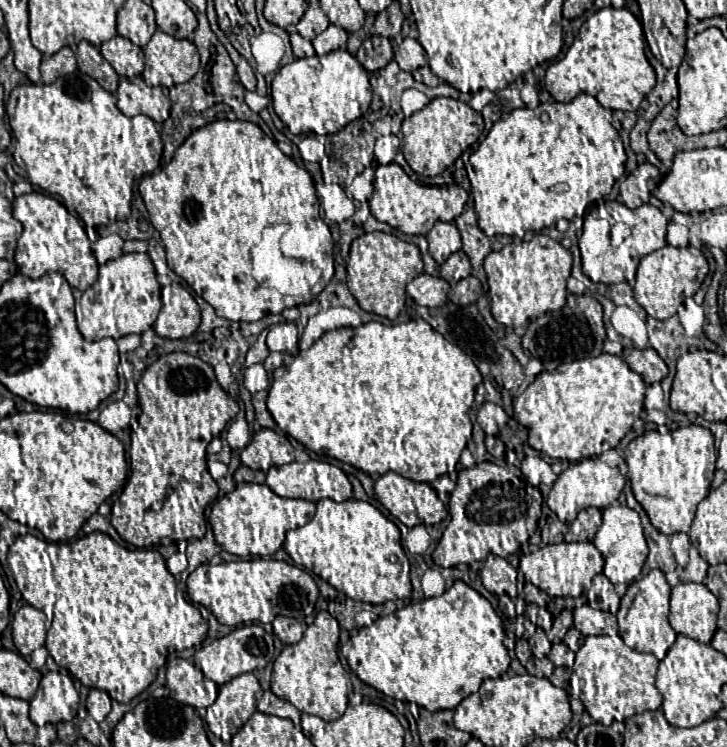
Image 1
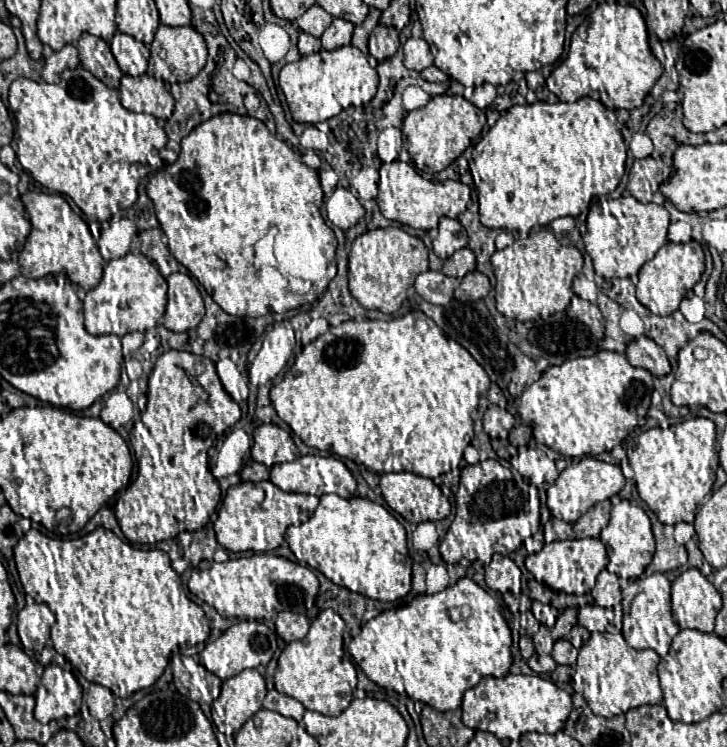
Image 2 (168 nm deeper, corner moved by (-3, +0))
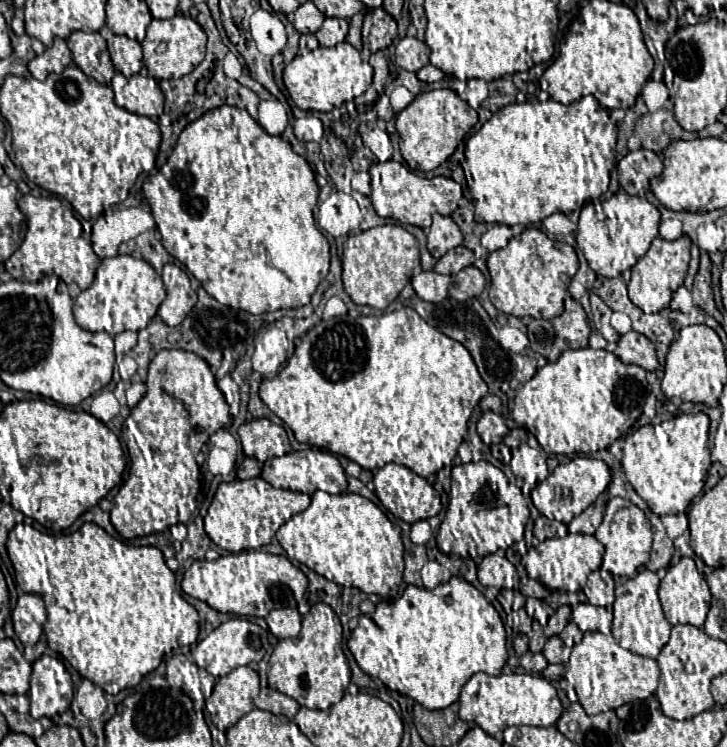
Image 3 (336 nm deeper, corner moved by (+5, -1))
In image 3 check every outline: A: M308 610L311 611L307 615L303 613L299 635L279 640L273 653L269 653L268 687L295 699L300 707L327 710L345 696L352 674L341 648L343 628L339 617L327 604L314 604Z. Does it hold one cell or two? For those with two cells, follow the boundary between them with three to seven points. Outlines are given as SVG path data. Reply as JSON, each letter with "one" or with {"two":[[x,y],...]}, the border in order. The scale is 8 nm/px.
{"A":"one"}

